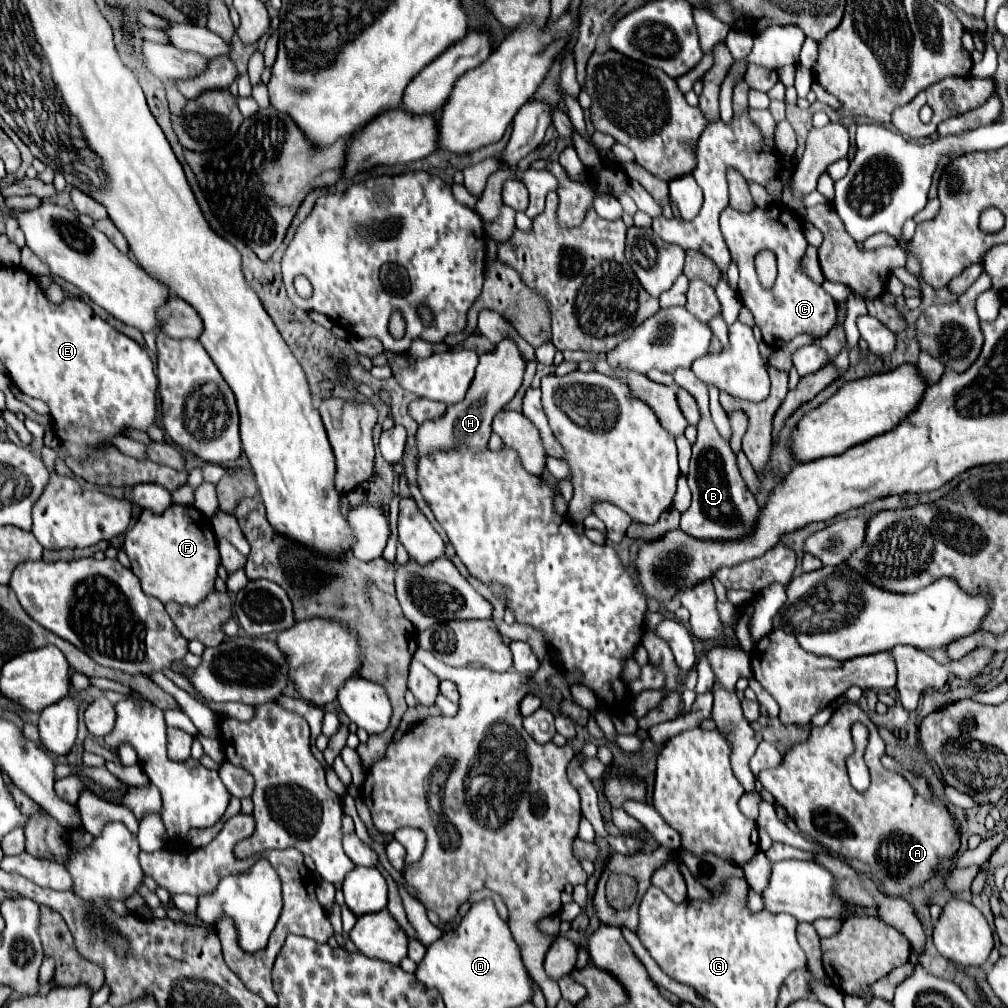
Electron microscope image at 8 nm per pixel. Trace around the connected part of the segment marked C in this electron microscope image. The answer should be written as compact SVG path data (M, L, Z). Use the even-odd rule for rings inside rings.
M725 208L721 212L721 232L725 244L731 252L731 260L739 268L739 296L743 304L753 312L755 324L763 332L763 340L773 350L779 350L783 344L791 342L797 334L809 332L817 338L825 336L835 324L835 300L825 294L825 290L813 284L801 270L799 258L807 248L807 240L803 236L801 220L787 208L761 210L753 208L751 212L739 212L735 208ZM759 250L771 250L777 258L777 280L773 288L765 290L755 274L753 258Z

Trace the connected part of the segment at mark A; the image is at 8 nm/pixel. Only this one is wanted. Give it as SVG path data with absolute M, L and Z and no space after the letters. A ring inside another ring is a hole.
M847 702L835 708L833 718L825 726L813 726L805 742L791 746L777 768L763 770L757 778L761 780L763 788L769 790L775 796L775 800L787 810L787 814L795 820L797 828L803 834L809 834L815 842L841 854L843 858L855 858L865 862L871 868L873 878L879 882L879 886L887 896L905 896L913 888L923 886L931 876L935 876L943 868L945 862L949 862L959 852L961 832L955 826L955 814L947 808L947 804L935 792L931 792L931 798L917 794L917 790L911 786L907 778L883 768L881 764L883 754L885 754L885 742L879 736L877 726L857 704ZM855 722L861 722L869 730L865 764L871 774L871 786L865 792L857 792L849 784L845 766L847 758L855 752L855 742L851 736L851 726Z

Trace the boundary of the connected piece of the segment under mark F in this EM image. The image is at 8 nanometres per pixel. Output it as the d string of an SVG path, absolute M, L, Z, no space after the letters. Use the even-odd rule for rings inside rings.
M171 504L165 512L153 514L151 510L143 510L137 524L125 534L123 550L127 552L131 560L131 570L141 582L141 588L149 594L161 600L163 604L167 602L177 602L183 606L197 606L201 600L205 600L213 590L215 590L215 578L217 578L217 568L221 564L219 550L217 550L217 538L211 528L209 518L201 516L197 508L193 506L179 506Z

